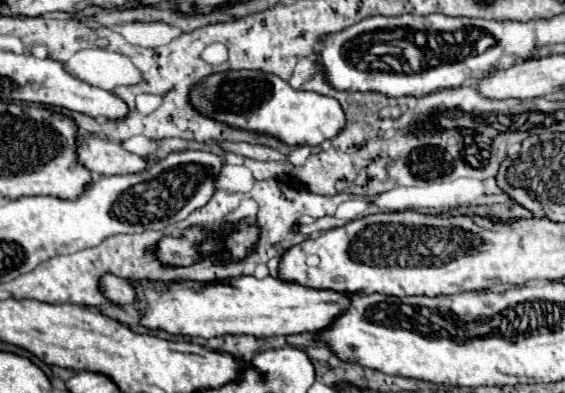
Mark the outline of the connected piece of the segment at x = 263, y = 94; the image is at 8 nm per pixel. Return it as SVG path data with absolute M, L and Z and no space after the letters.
M225 71L205 77L189 91L193 109L209 119L235 129L277 137L285 145L321 145L345 127L345 115L337 99L311 91L293 91L287 81L263 71Z

